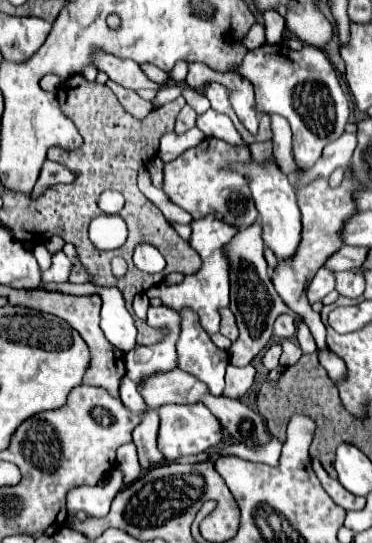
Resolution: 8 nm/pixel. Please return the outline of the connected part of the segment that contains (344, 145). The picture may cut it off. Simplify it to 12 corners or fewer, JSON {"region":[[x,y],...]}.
{"region":[[356,133],[342,135],[324,149],[320,161],[304,171],[312,177],[330,177],[346,167],[356,149]]}

